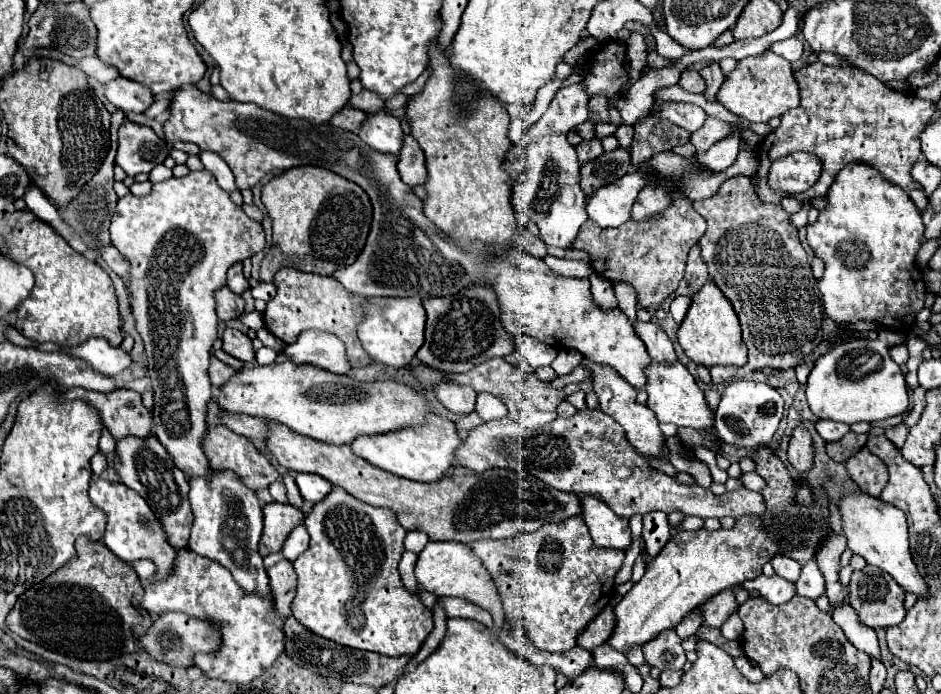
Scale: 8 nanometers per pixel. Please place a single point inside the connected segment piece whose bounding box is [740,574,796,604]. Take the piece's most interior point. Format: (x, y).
(777, 590)

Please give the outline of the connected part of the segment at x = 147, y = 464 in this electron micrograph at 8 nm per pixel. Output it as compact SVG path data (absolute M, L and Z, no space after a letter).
M154 434L146 438L138 436L124 436L116 442L116 456L114 456L114 470L120 476L120 482L128 488L136 490L156 512L162 530L166 532L168 544L176 550L188 546L190 526L192 526L192 510L188 502L188 480L186 474L170 460L170 454Z

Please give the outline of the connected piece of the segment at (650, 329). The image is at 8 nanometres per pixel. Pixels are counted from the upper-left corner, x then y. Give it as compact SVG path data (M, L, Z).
M636 320L634 324L636 334L644 342L652 362L676 362L676 354L672 348L672 342L668 334L656 324L656 322L640 322Z

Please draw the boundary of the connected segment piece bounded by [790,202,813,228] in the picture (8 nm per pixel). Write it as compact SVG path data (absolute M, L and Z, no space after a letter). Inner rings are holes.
M805 202L799 212L790 216L790 222L792 222L796 228L802 228L802 226L806 226L806 220L808 220L807 213L812 207L813 206L810 202Z

